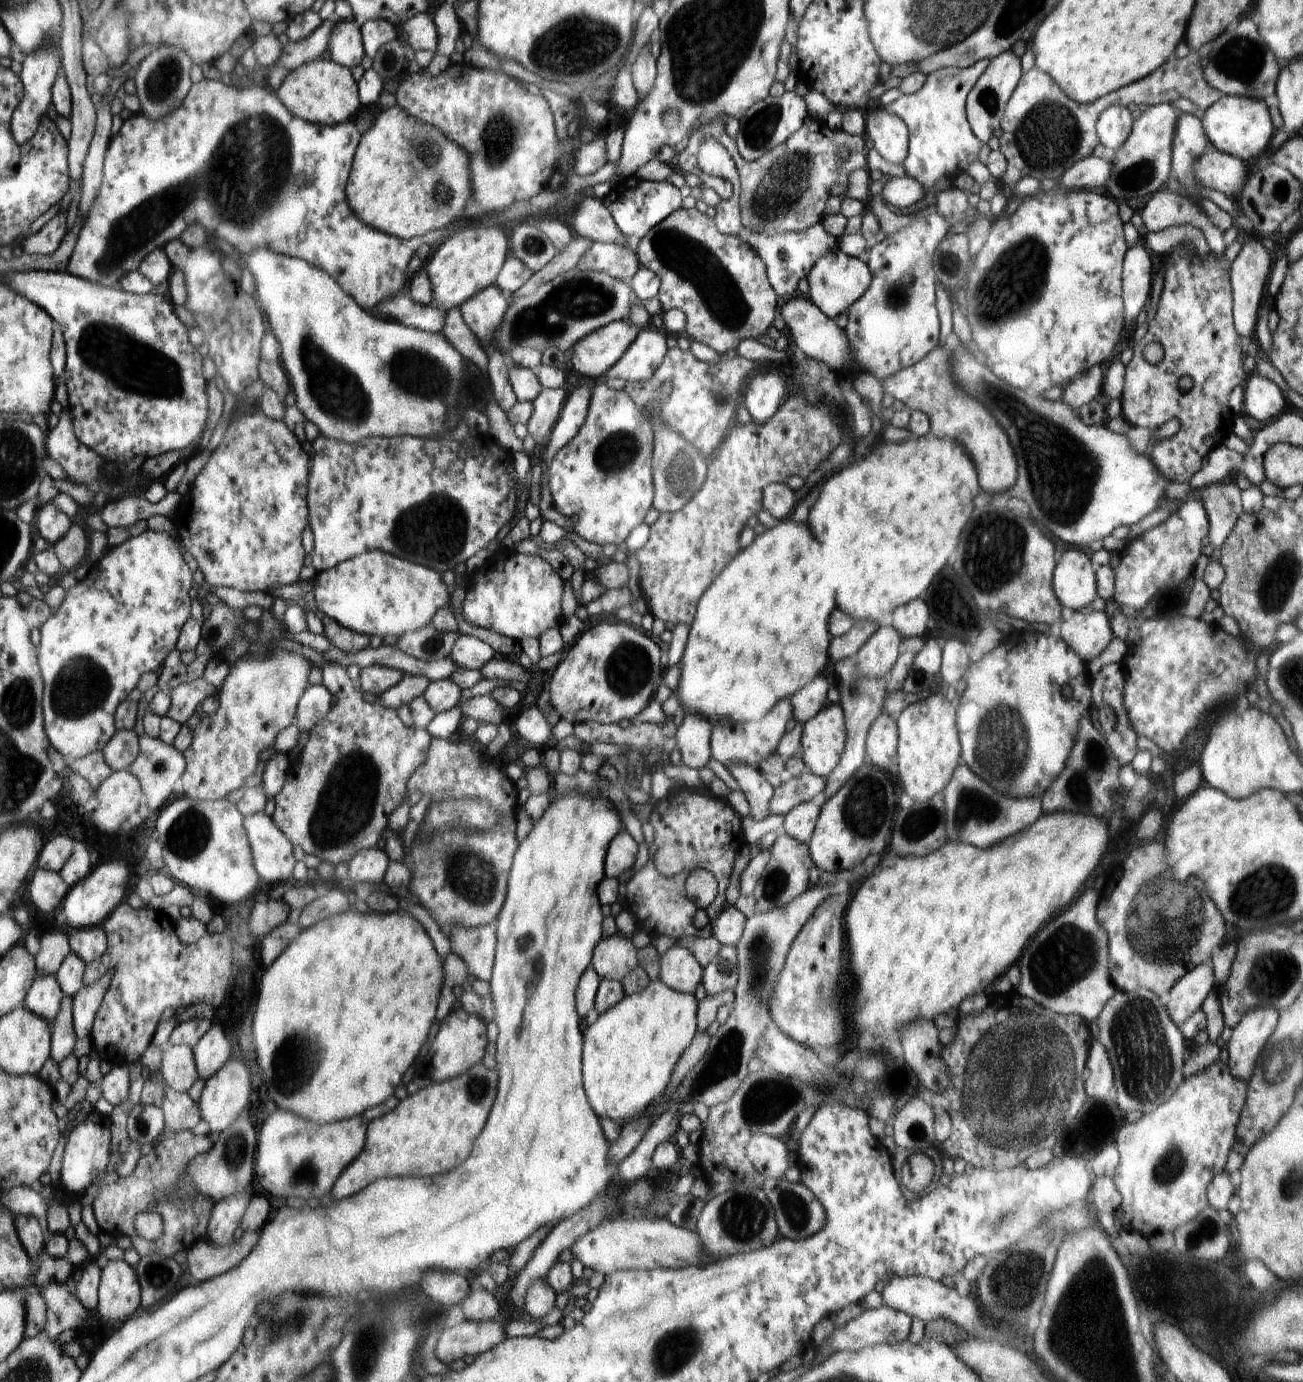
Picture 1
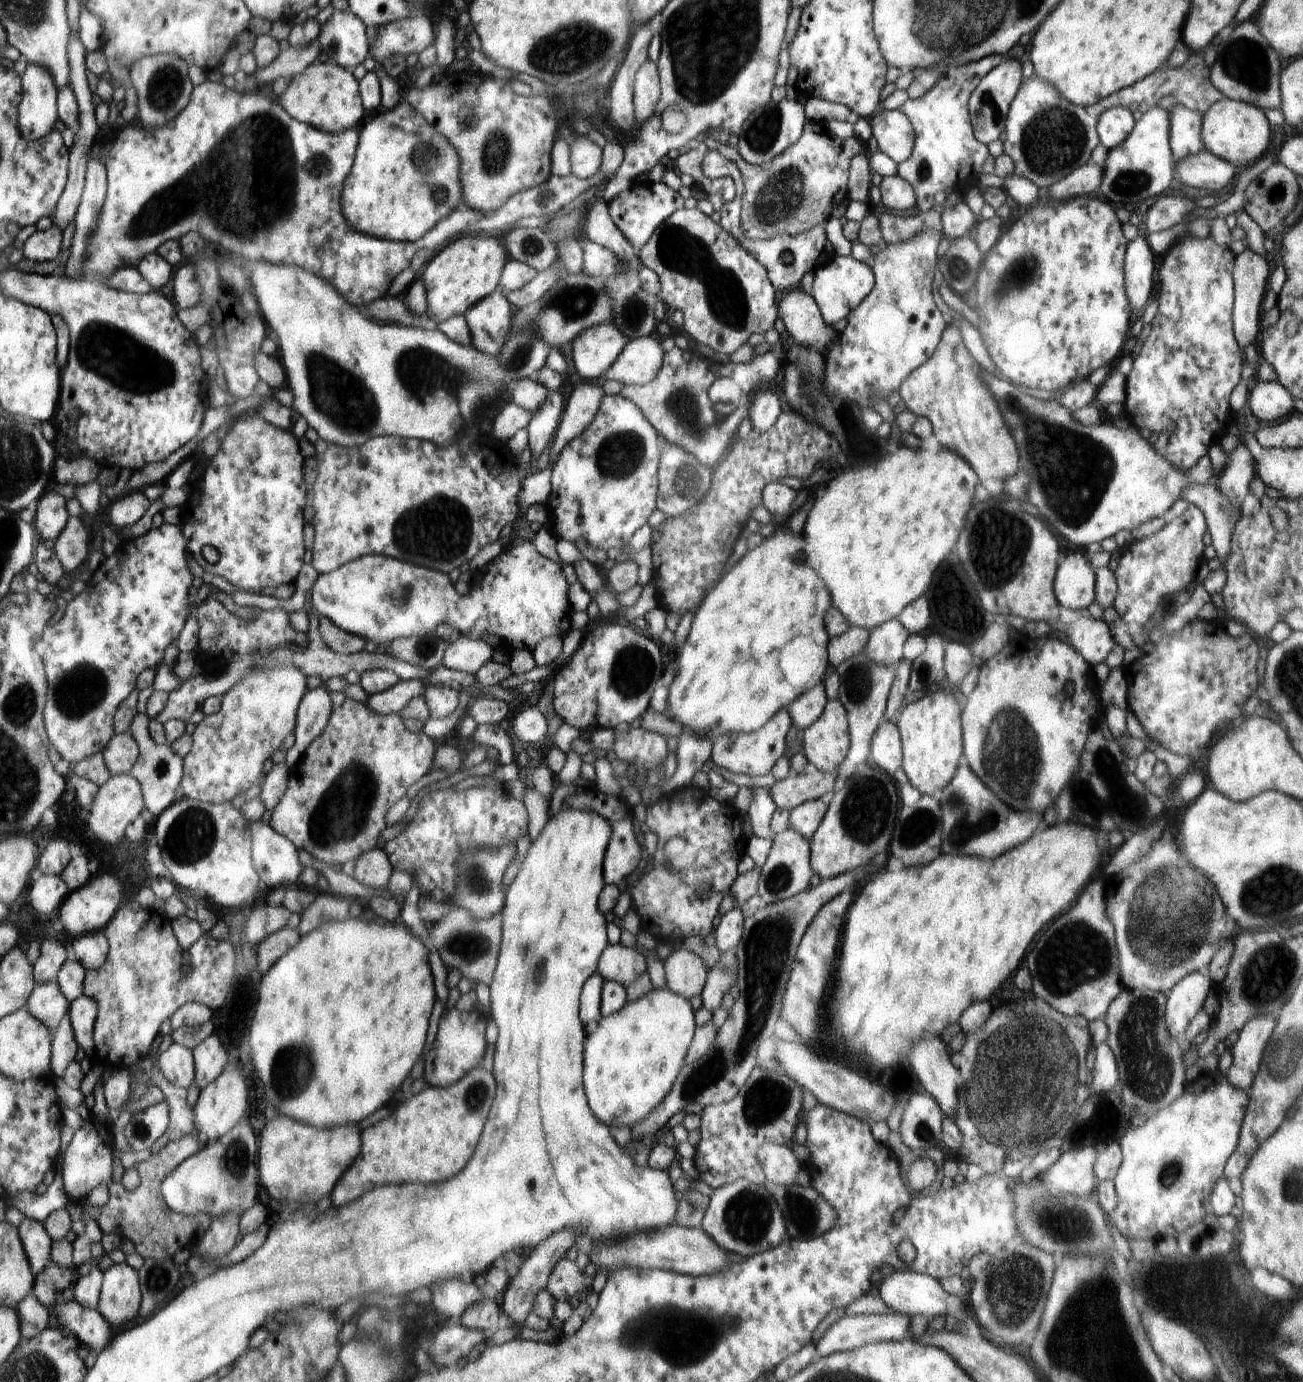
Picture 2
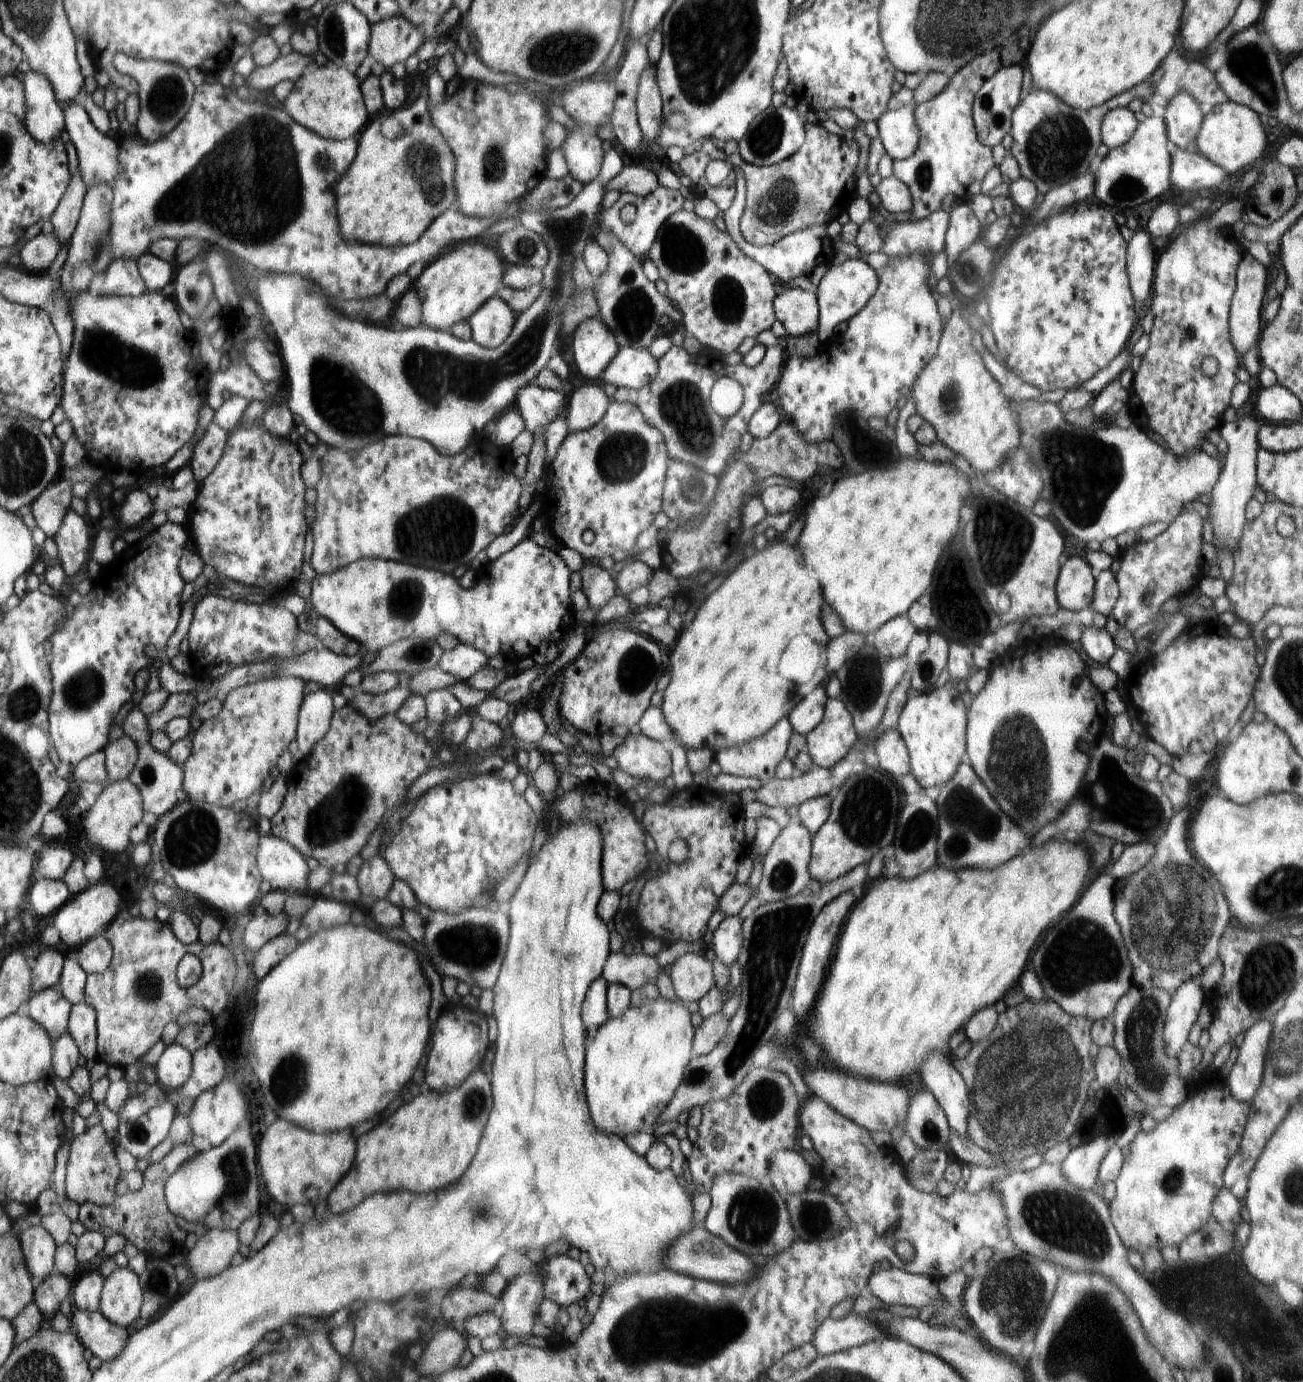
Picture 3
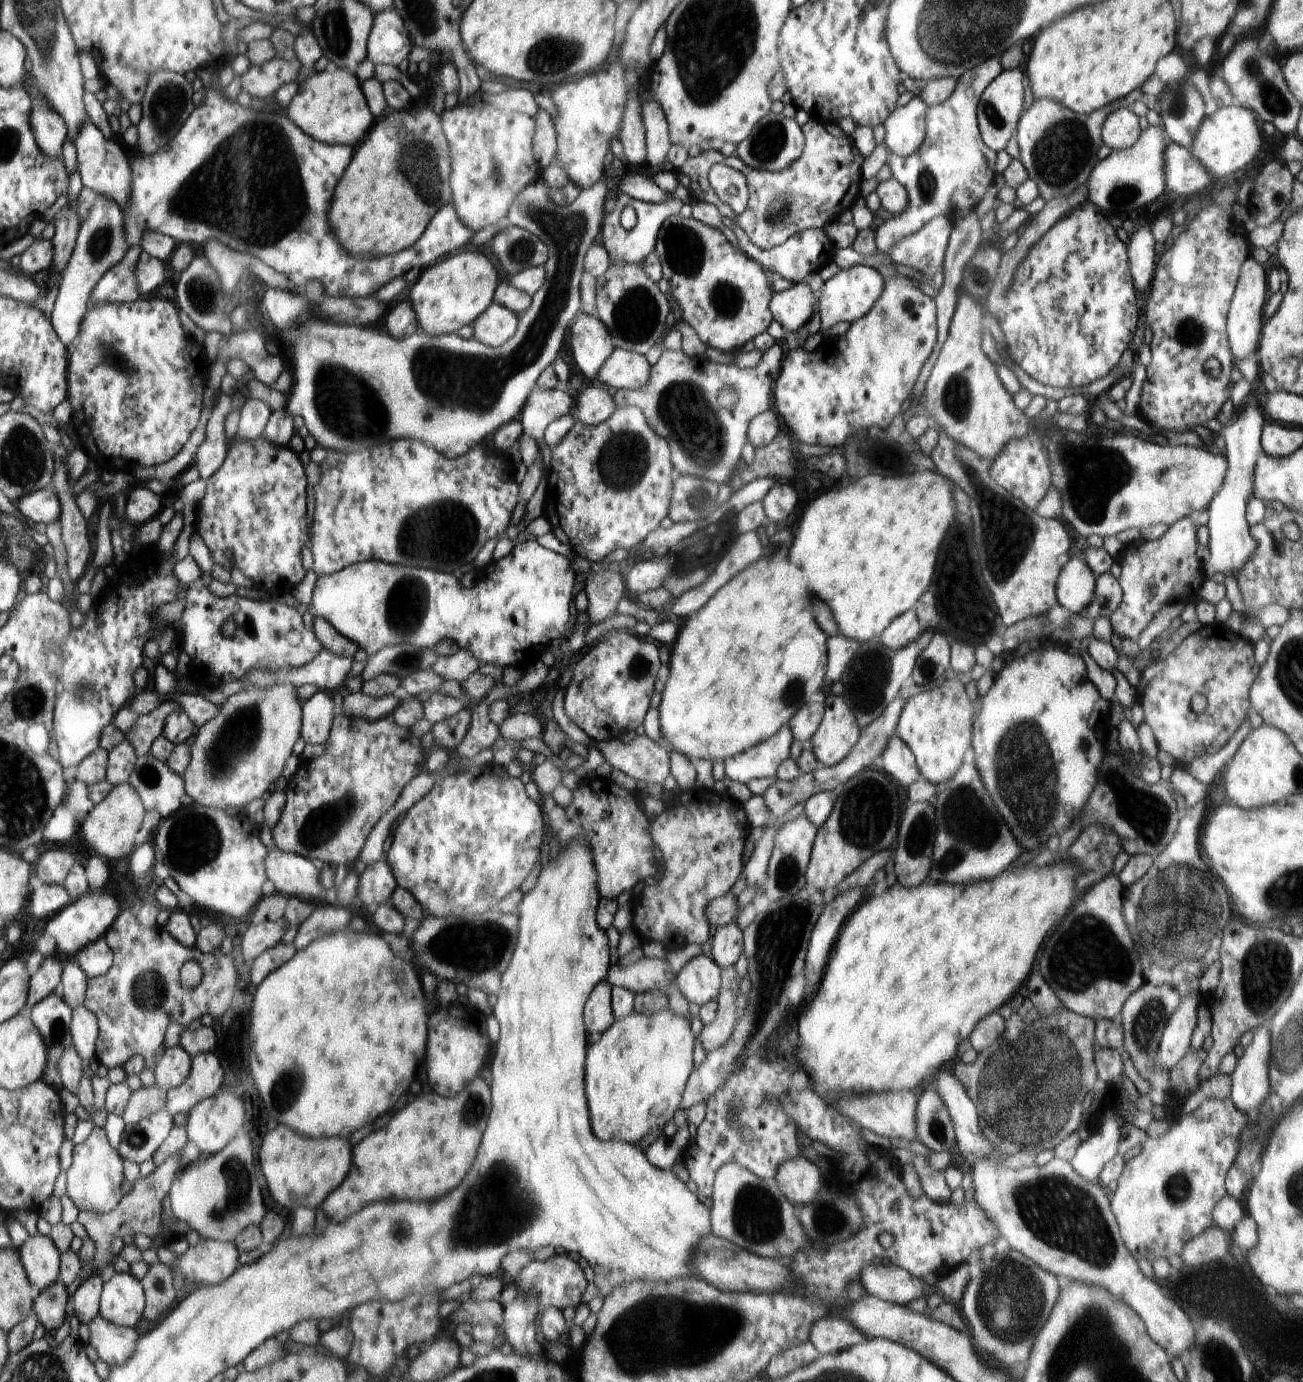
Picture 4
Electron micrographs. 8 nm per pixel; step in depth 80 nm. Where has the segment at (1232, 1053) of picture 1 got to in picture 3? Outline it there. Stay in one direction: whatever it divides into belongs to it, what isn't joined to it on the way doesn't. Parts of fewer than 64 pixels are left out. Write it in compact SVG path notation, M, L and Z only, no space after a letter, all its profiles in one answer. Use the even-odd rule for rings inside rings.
M1258 1020L1246 1030L1243 1043L1238 1046L1237 1060L1226 1078L1226 1085L1238 1102L1252 1103L1260 1090L1272 1028L1272 1021Z

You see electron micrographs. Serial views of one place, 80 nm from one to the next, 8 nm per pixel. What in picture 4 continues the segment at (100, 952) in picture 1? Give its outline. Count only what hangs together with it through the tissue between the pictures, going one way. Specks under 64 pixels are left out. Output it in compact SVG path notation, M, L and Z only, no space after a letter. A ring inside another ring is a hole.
M106 936L86 948L77 957L81 968L90 979L108 975L115 964L114 950L108 945Z

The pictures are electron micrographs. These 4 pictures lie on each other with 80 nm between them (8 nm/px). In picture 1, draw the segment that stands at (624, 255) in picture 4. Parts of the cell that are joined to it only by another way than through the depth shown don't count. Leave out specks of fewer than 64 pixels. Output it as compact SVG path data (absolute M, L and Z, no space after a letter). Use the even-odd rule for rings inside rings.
M637 175L623 179L610 189L601 200L613 216L620 232L631 242L632 246L641 241L658 224L662 223L672 212L679 211L682 206L680 189L666 181L644 180Z

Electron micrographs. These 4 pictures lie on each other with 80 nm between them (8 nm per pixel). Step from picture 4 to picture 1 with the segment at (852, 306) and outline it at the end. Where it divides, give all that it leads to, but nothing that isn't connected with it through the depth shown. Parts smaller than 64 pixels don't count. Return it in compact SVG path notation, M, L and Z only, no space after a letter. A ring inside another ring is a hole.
M834 248L832 254L823 256L815 262L815 266L808 273L809 294L814 304L832 320L848 310L869 290L873 282L873 274L868 264L858 258L844 254L840 249Z

